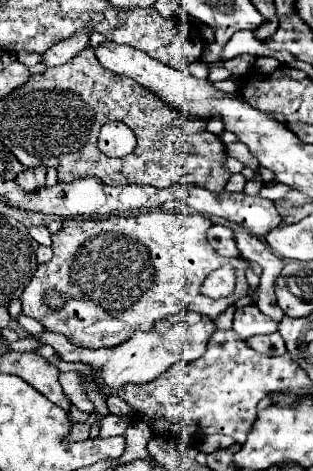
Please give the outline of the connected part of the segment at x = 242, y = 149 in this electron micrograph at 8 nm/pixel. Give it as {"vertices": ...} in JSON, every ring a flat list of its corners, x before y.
{"vertices":[[228,144,226,150,228,150,228,154,230,154,232,158,240,160,244,166,248,166,248,168,256,168,256,158,252,158,250,150,248,150,244,144]]}

